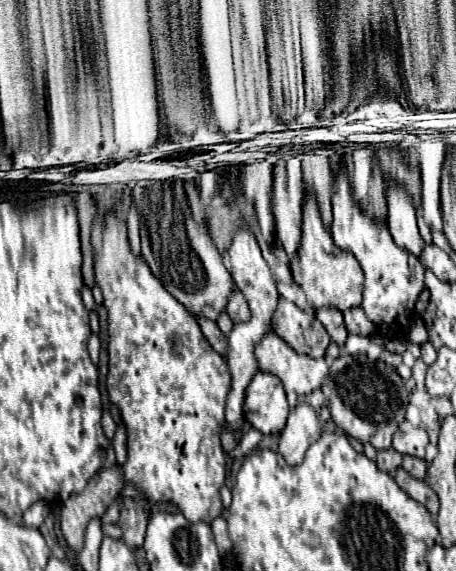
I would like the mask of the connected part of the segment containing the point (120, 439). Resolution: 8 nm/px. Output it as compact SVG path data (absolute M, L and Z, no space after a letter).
M118 426L112 444L114 444L114 450L116 450L118 464L124 464L124 460L126 460L126 430L122 426Z

